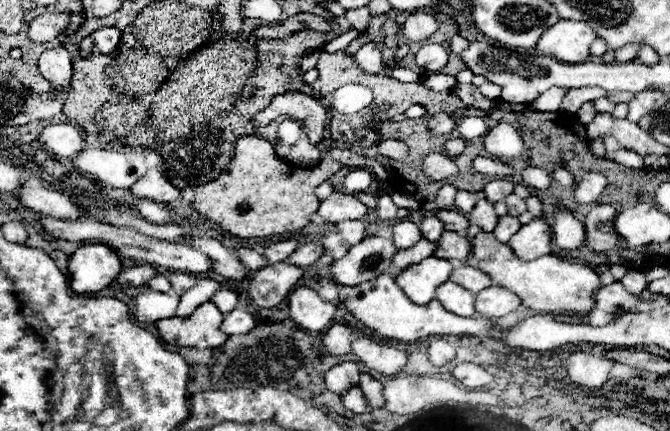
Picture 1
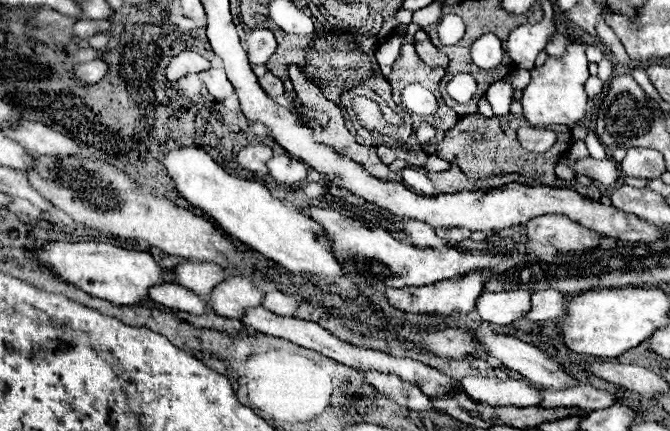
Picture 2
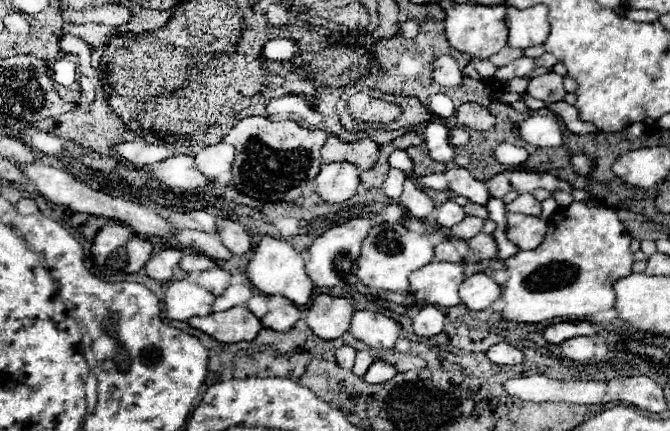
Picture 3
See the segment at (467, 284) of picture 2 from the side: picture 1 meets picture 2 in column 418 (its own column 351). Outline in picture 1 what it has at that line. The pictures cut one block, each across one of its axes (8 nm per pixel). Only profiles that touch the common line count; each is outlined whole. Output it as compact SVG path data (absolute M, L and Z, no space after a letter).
M382 274L374 280L362 282L358 286L338 286L340 302L346 306L346 310L364 326L372 328L376 334L396 340L418 340L434 334L456 334L456 336L478 336L480 332L490 330L496 320L488 318L462 318L454 316L452 312L446 312L438 300L432 300L426 306L412 304L406 294L396 286L394 278L388 274Z

